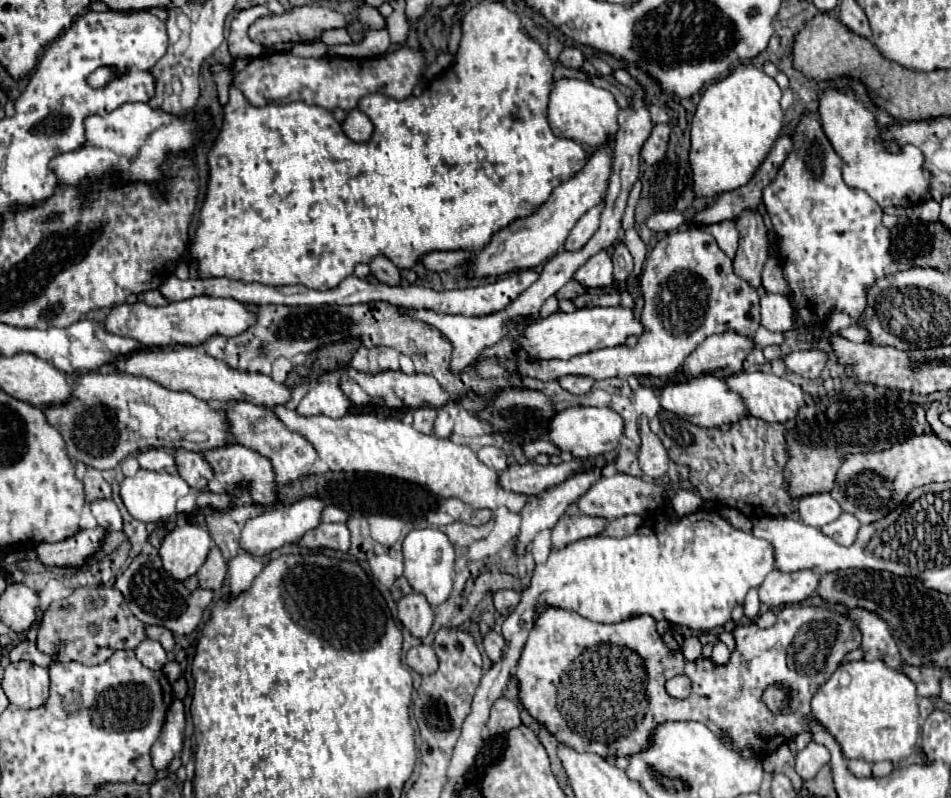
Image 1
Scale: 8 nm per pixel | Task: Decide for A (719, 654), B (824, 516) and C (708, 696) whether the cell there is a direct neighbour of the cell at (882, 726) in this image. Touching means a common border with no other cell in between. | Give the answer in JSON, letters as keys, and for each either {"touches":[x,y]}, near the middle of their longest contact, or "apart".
{"A":"apart","B":"apart","C":{"touches":[820,687]}}

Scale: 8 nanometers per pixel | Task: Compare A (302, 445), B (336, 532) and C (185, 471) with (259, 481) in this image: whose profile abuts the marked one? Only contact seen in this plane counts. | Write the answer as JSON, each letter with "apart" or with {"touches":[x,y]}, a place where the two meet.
{"A":{"touches":[260,455]},"B":"apart","C":{"touches":[208,464]}}

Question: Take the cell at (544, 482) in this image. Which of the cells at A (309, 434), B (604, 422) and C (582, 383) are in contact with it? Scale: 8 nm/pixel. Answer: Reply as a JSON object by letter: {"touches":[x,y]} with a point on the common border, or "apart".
{"A":{"touches":[508,490]},"B":{"touches":[583,459]},"C":"apart"}

